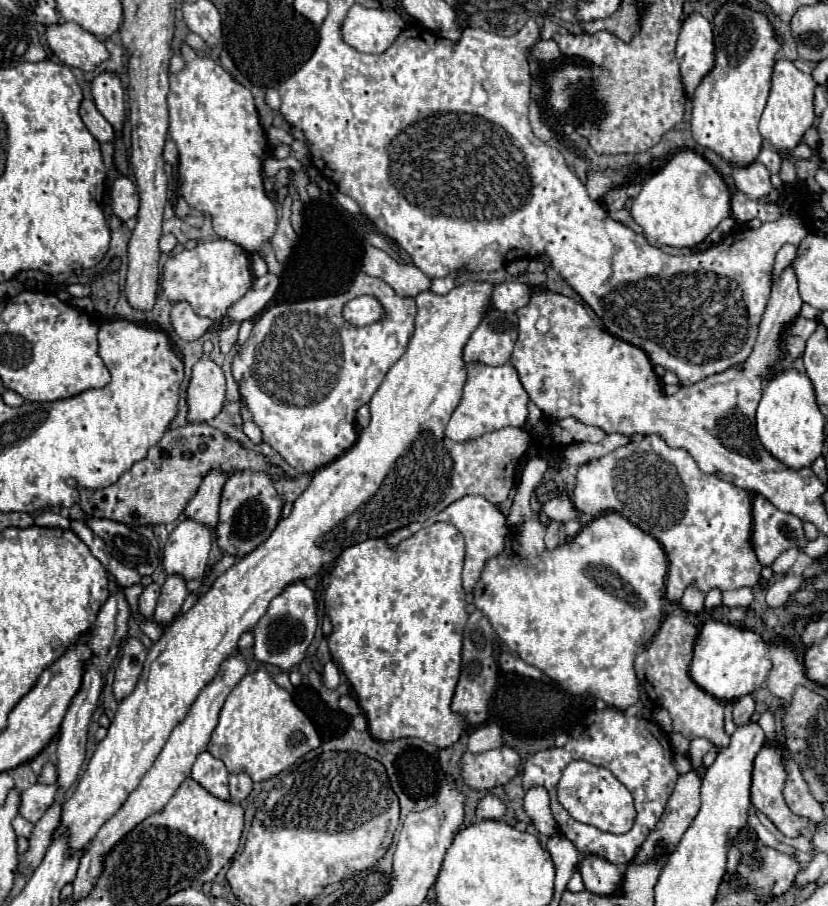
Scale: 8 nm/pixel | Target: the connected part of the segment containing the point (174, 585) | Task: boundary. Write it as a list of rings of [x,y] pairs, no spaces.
[[[178,575],[166,577],[166,583],[158,597],[158,605],[154,609],[154,621],[158,625],[170,625],[174,621],[176,613],[180,611],[186,595],[188,595],[188,589],[186,589],[186,581],[182,577],[178,577]]]

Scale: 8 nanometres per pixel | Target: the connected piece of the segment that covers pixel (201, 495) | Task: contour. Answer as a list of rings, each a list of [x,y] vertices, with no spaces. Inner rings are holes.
[[[210,471],[204,477],[198,493],[186,505],[184,509],[186,517],[194,519],[196,523],[206,523],[210,529],[214,529],[218,523],[218,503],[220,503],[224,481],[226,481],[224,473]]]

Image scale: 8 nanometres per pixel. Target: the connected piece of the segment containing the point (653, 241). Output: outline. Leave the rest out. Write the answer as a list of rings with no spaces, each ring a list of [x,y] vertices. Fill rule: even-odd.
[[[686,149],[676,153],[672,161],[644,181],[642,191],[632,201],[630,215],[644,229],[644,237],[650,245],[694,247],[730,215],[730,191],[720,173],[702,155]]]

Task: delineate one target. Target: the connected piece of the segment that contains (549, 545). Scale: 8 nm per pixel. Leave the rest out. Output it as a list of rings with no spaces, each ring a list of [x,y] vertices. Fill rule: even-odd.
[[[552,521],[548,527],[546,527],[546,537],[544,537],[544,545],[546,545],[546,549],[554,549],[554,547],[558,547],[558,523],[556,521]]]

